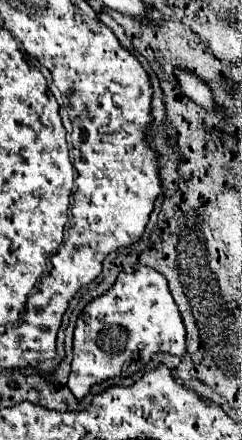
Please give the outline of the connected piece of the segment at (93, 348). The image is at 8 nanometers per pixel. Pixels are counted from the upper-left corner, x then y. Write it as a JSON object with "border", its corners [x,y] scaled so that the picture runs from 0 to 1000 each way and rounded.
{"border":[[[574,605],[558,618],[500,618],[459,659],[351,695],[302,768],[302,827],[285,886],[343,909],[384,873],[483,855],[550,855],[599,836],[649,800],[764,805],[764,741],[740,700],[690,655],[690,636],[632,609]]]}

